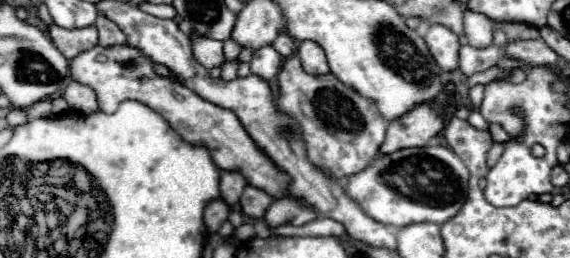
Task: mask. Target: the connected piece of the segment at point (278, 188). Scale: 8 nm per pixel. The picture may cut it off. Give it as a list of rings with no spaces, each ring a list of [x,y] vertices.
[[[96,45],[90,51],[76,55],[74,61],[70,61],[70,75],[74,81],[90,85],[96,91],[98,107],[104,113],[114,113],[118,105],[126,99],[140,101],[150,109],[158,111],[184,141],[194,145],[204,143],[220,169],[242,173],[250,185],[264,189],[272,197],[280,197],[286,193],[290,177],[276,169],[276,165],[254,145],[254,141],[248,137],[242,123],[230,109],[222,109],[198,97],[192,89],[184,87],[182,83],[170,77],[158,77],[154,73],[154,63],[138,49],[130,45],[118,45],[108,49]]]

